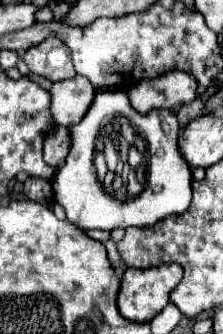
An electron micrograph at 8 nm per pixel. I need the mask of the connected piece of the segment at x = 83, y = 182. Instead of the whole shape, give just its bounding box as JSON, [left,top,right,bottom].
[53,89,193,231]

